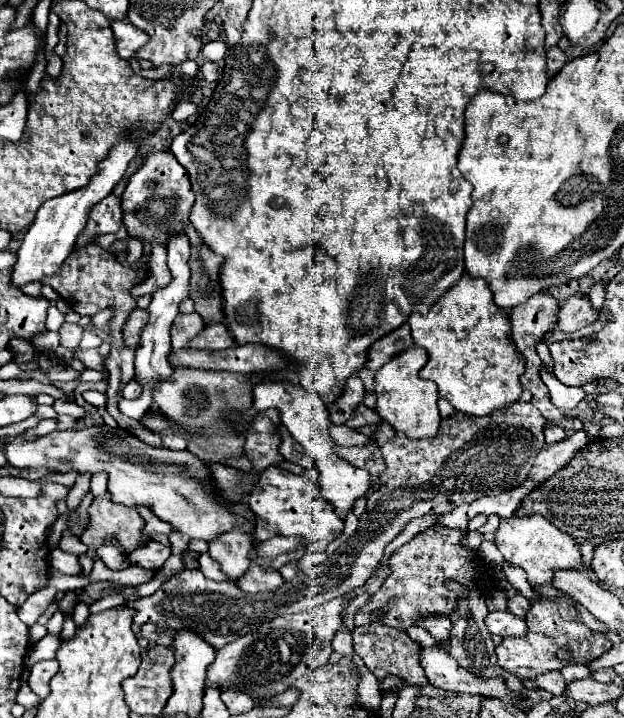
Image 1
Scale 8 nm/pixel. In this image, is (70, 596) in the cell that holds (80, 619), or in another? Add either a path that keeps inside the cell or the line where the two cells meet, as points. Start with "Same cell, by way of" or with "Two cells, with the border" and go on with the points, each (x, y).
Two cells, with the border (71, 617), (73, 615), (75, 606), (79, 602)

